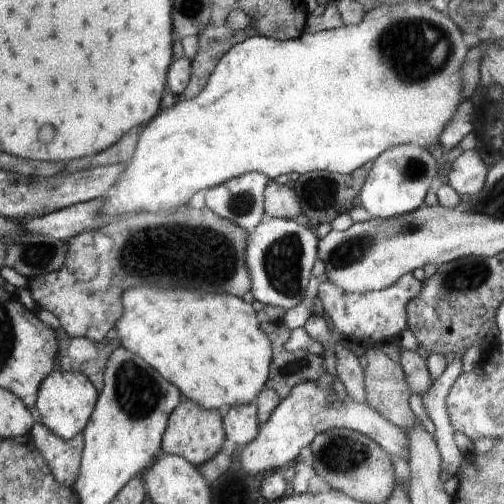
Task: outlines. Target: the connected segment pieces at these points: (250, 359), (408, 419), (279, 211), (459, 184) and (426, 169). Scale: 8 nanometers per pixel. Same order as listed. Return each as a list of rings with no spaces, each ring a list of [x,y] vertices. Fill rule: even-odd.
[[[136,286],[122,292],[122,316],[116,323],[121,346],[149,364],[164,380],[174,384],[182,397],[208,410],[224,413],[230,407],[254,402],[268,380],[273,348],[260,328],[261,318],[250,303],[228,294],[204,294],[198,290]]]
[[[367,347],[365,350],[367,360],[364,373],[364,386],[366,386],[366,403],[376,412],[379,412],[388,422],[395,424],[398,428],[410,430],[416,426],[417,417],[412,413],[408,399],[412,392],[406,382],[405,374],[401,364],[393,361],[384,353],[380,347]]]
[[[269,181],[264,189],[264,210],[272,218],[295,219],[302,213],[298,197],[290,184]]]
[[[478,149],[464,151],[451,162],[447,184],[460,196],[476,196],[484,186],[488,170]]]
[[[393,146],[374,161],[360,192],[360,204],[371,218],[390,219],[414,212],[425,204],[425,196],[435,188],[440,165],[425,148]]]

